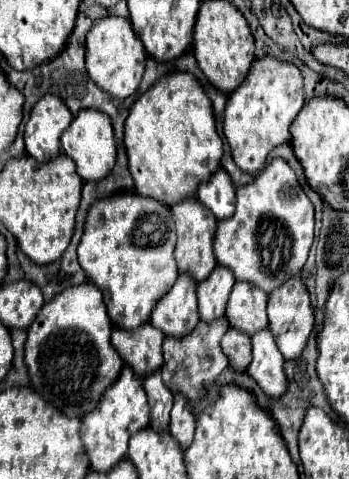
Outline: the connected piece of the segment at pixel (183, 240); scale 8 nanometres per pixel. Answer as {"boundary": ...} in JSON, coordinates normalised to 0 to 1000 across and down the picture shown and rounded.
{"boundary":[[[544,413],[544,422],[510,422],[510,430],[493,430],[487,438],[504,463],[504,480],[510,480],[510,505],[504,505],[504,526],[499,526],[510,559],[516,568],[544,572],[562,589],[579,589],[590,585],[590,576],[607,572],[607,564],[625,551],[613,539],[613,518],[607,518],[625,459],[562,413]]]}

